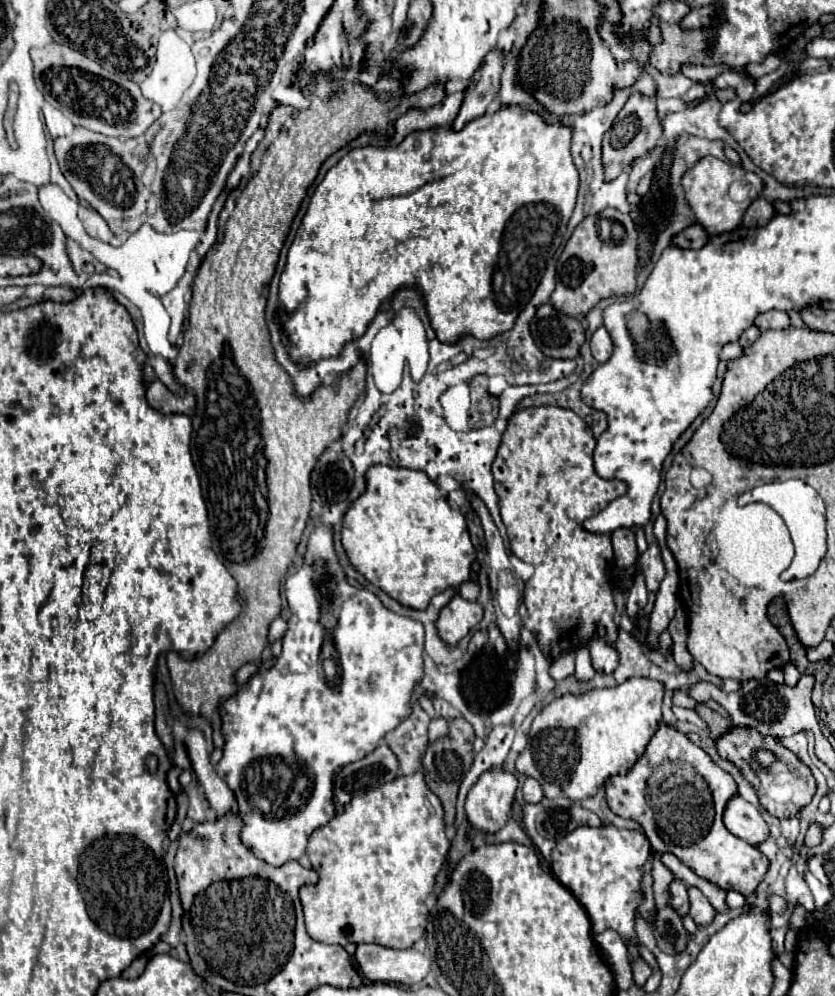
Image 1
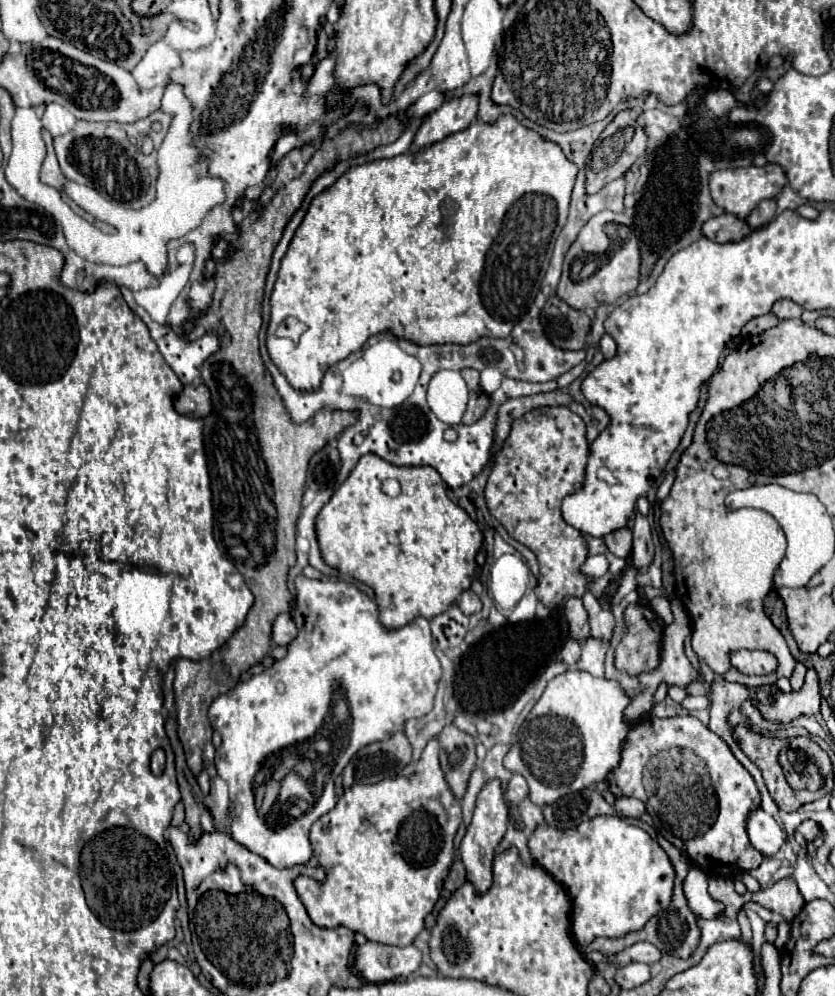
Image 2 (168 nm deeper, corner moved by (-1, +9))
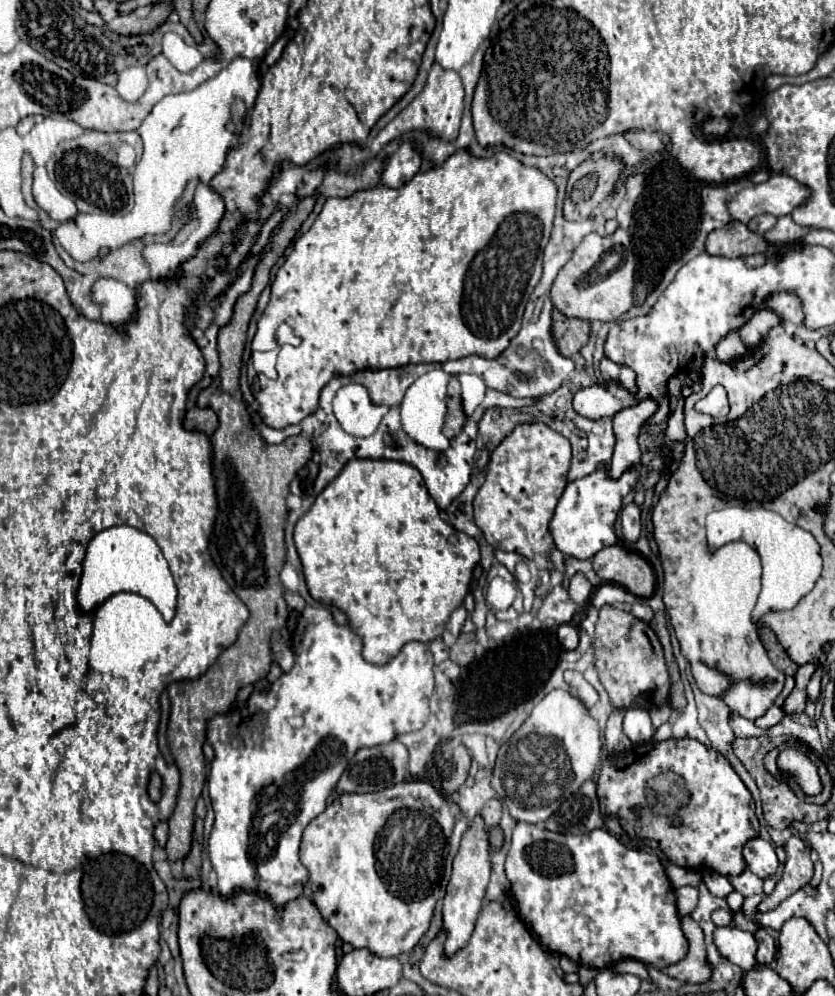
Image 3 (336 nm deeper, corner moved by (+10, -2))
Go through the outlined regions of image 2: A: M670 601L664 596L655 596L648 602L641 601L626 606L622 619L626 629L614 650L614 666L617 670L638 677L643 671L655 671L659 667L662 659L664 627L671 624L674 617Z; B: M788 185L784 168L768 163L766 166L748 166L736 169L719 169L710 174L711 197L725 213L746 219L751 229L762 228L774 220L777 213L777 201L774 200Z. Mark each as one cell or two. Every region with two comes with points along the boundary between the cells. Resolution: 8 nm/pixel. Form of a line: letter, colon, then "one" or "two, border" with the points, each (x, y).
A: two, border (647, 602), (656, 616), (665, 625)
B: two, border (773, 199), (763, 199), (748, 214), (747, 218)

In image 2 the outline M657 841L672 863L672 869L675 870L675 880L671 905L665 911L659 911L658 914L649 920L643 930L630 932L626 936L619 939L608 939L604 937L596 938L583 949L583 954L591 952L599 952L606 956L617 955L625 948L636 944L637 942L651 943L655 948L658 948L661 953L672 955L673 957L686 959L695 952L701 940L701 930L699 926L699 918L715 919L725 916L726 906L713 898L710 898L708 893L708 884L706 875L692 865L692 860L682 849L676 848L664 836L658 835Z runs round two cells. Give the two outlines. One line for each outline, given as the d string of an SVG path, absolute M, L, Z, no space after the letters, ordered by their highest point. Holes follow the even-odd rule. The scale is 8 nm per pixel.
M658 835L657 841L659 845L667 855L672 863L672 869L675 870L675 880L671 905L667 907L665 911L659 911L658 914L653 916L649 920L648 924L643 928L643 930L638 930L635 932L630 932L626 936L620 937L619 939L608 939L604 937L596 938L593 942L590 942L588 946L585 946L583 949L583 954L588 954L591 952L599 952L606 956L617 955L618 952L622 952L625 948L636 944L637 942L651 943L655 948L658 948L661 953L672 955L673 957L686 959L695 952L695 949L698 947L698 944L701 940L701 930L699 926L699 921L697 915L695 915L687 898L685 897L685 891L683 889L685 878L689 869L693 867L692 860L689 859L689 856L682 849L676 848L670 841L668 841L664 836Z
M693 866L689 869L683 886L689 907L698 918L724 917L726 906L710 898L706 877L698 867Z

